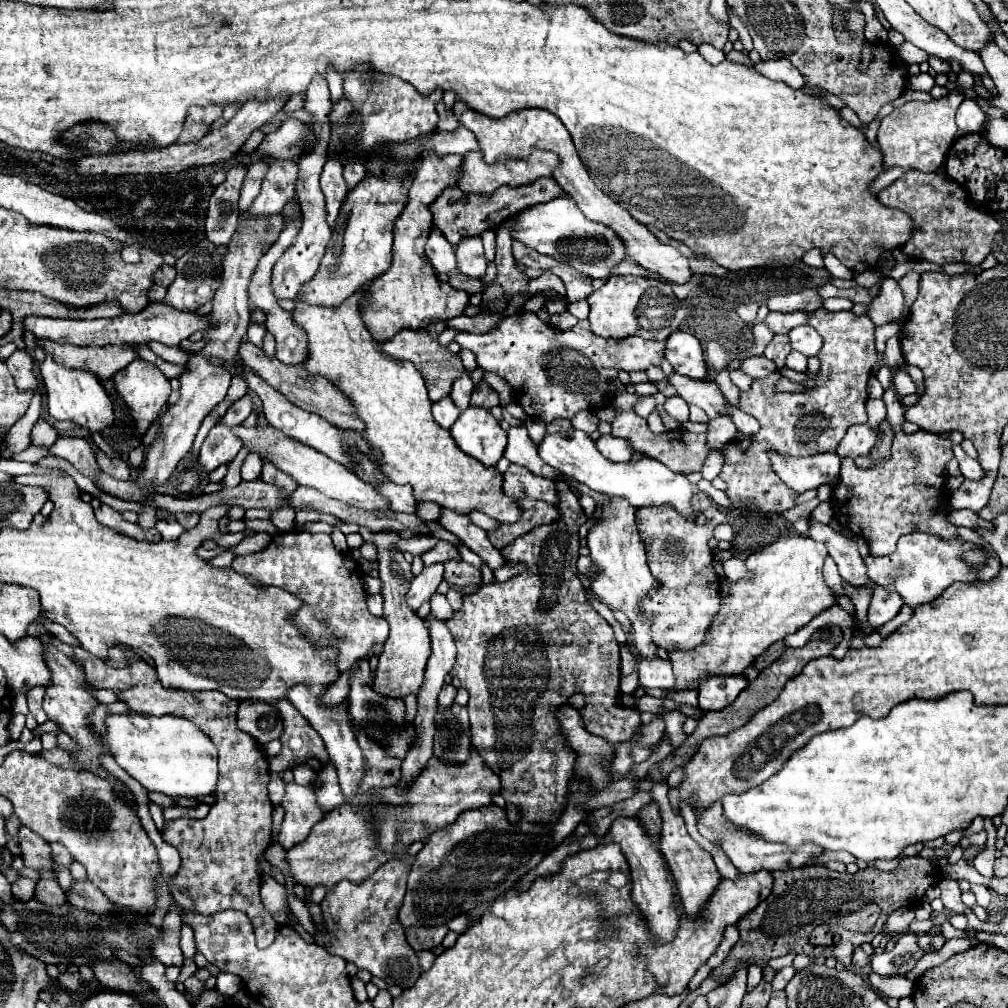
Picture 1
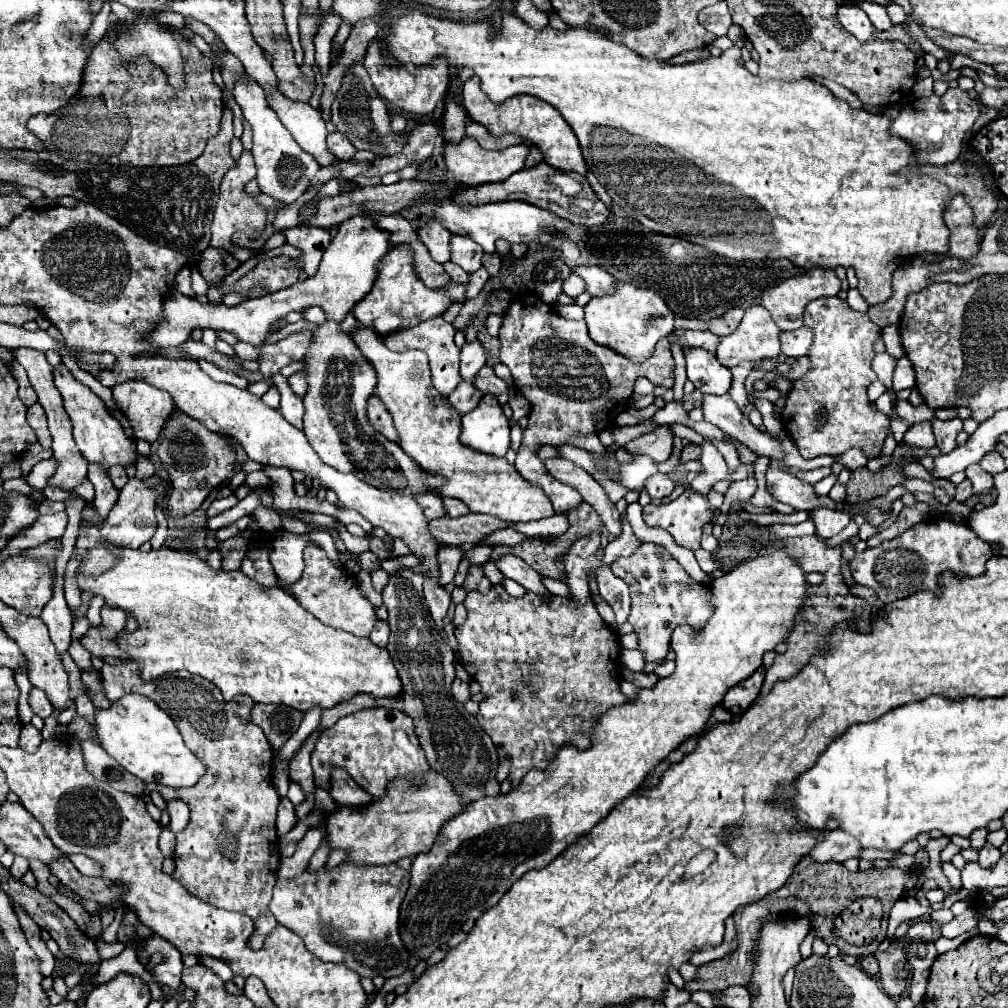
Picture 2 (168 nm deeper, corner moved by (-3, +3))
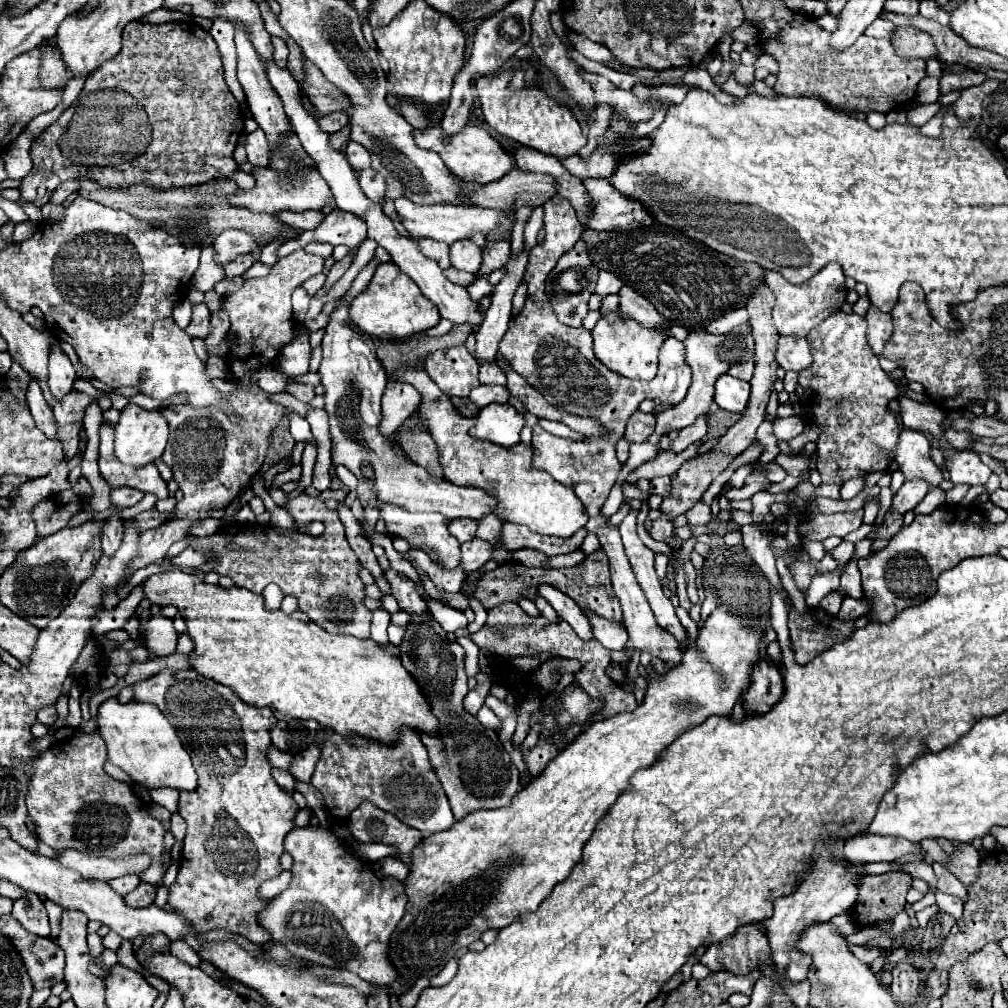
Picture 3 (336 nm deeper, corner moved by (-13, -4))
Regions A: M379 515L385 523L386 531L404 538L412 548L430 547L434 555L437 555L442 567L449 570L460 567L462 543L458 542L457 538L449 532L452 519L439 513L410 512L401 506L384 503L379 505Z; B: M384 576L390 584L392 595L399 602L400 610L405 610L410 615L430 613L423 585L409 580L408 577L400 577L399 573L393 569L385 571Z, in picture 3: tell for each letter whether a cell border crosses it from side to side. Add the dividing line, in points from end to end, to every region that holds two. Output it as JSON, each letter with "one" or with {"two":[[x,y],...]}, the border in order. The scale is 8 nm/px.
{"A":"one","B":"one"}

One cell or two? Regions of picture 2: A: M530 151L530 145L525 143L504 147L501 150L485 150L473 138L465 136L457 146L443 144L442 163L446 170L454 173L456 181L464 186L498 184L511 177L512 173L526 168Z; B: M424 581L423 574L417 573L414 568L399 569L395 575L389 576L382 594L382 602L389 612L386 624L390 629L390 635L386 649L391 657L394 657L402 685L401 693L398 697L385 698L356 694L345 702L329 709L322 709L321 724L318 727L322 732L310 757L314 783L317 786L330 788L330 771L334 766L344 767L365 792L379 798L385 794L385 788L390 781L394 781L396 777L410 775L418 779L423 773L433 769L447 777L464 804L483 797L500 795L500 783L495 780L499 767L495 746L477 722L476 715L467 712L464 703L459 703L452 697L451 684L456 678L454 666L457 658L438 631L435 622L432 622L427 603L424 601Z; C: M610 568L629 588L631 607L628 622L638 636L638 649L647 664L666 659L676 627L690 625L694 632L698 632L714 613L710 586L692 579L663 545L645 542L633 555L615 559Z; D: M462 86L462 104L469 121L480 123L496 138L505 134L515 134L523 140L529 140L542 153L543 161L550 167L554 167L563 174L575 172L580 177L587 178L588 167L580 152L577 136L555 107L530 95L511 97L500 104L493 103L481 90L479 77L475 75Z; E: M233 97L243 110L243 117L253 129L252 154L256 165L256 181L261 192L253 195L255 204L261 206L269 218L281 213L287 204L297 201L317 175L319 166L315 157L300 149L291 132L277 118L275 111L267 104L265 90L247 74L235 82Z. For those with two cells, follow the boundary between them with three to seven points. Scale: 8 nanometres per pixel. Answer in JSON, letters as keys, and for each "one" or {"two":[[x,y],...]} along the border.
{"A":"one","B":{"two":[[322,730],[341,716],[362,708],[403,710],[414,723],[415,736],[430,768]]},"C":"one","D":"one","E":{"two":[[261,192],[266,192],[286,204]]}}

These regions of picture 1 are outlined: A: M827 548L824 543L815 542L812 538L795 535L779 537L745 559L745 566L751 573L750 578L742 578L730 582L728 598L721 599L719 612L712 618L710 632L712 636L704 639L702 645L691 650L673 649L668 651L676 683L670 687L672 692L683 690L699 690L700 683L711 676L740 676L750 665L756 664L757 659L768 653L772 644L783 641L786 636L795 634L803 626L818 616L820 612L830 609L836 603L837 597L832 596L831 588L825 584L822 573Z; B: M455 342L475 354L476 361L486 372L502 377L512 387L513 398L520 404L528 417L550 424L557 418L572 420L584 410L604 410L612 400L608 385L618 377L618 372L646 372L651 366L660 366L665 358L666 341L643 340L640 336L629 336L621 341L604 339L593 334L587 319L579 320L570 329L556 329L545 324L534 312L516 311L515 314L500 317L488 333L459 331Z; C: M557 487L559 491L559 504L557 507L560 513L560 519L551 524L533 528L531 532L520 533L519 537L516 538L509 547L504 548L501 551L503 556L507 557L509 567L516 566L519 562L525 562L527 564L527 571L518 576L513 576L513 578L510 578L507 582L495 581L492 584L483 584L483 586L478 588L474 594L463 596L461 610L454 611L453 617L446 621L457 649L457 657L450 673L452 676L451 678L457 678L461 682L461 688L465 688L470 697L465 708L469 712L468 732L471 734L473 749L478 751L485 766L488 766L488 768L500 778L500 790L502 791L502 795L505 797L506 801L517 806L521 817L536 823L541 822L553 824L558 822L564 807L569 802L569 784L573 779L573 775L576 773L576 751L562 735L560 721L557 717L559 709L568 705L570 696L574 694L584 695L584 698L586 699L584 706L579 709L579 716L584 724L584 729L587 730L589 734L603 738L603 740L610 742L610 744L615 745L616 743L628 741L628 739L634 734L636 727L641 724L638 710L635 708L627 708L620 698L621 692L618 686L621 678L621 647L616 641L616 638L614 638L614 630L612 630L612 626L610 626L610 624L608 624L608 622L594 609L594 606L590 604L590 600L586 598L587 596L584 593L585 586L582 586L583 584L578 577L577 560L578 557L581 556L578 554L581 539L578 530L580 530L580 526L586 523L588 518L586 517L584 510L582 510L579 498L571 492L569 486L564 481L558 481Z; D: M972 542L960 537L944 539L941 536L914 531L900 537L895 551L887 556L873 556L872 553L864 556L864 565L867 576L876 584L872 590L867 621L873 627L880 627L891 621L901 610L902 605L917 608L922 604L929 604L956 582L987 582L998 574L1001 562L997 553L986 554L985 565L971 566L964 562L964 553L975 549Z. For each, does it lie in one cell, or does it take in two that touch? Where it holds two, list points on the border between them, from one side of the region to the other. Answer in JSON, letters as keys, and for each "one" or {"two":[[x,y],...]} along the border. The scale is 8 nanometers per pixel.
{"A":"one","B":"one","C":"one","D":{"two":[[876,587],[880,586],[888,591],[895,592],[903,603]]}}

